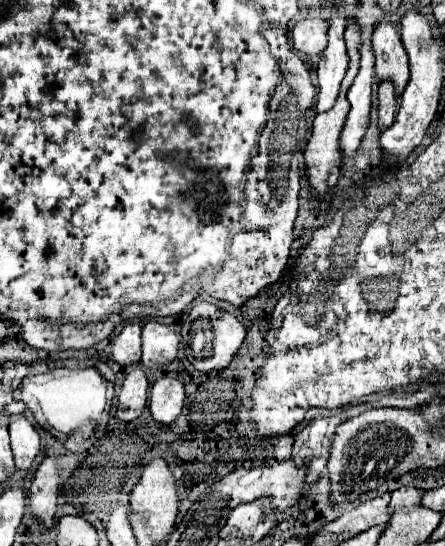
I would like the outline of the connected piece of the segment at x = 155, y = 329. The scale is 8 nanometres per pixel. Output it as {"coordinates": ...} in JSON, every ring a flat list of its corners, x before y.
{"coordinates":[[146,322,142,328,142,364,146,368,162,368,176,358,180,334,168,324]]}

